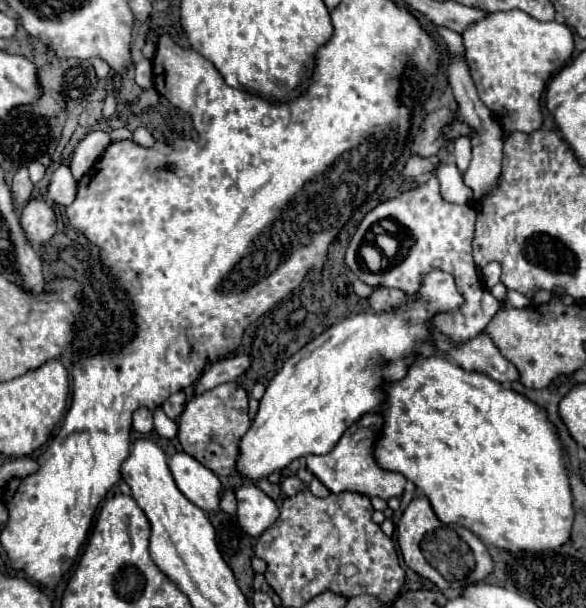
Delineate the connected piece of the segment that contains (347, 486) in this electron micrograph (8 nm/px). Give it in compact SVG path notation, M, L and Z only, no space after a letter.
M371 412L365 414L359 422L355 422L353 426L349 426L349 430L345 430L345 434L341 436L341 440L337 442L337 446L325 454L325 456L307 456L307 468L331 490L331 492L359 492L365 494L369 498L379 496L379 498L399 498L403 496L403 488L405 488L405 476L397 474L397 472L389 472L383 470L373 456L373 448L375 448L375 440L379 436L379 430L383 428L383 414L379 412Z

